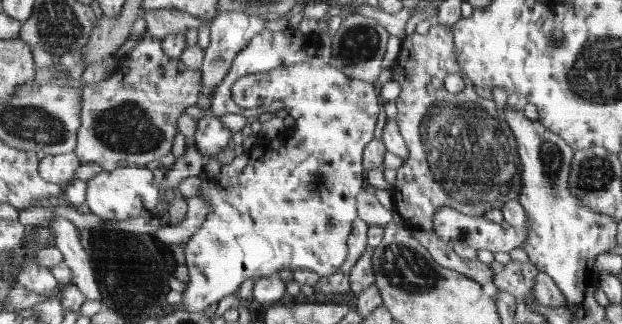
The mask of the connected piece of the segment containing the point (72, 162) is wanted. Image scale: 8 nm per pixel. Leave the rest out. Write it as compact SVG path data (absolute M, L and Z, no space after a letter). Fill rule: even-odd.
M76 152L45 155L40 162L39 174L54 188L67 186L76 178L76 172L81 164Z

